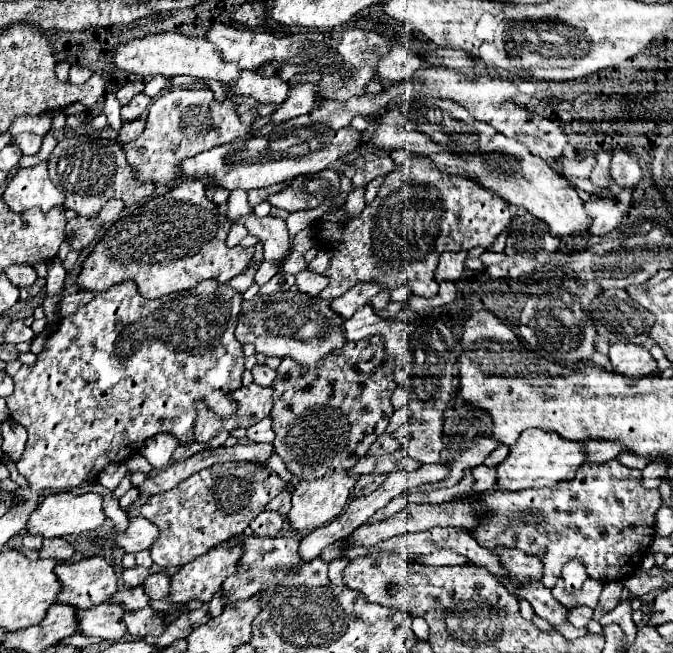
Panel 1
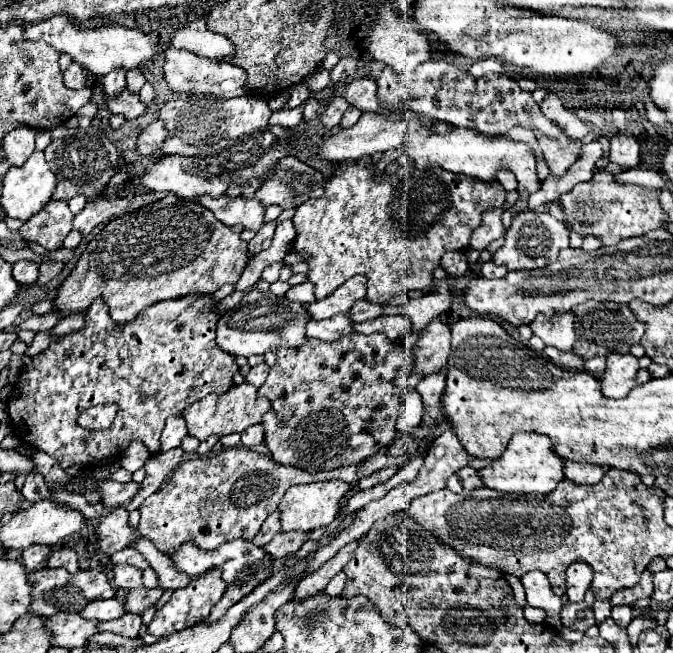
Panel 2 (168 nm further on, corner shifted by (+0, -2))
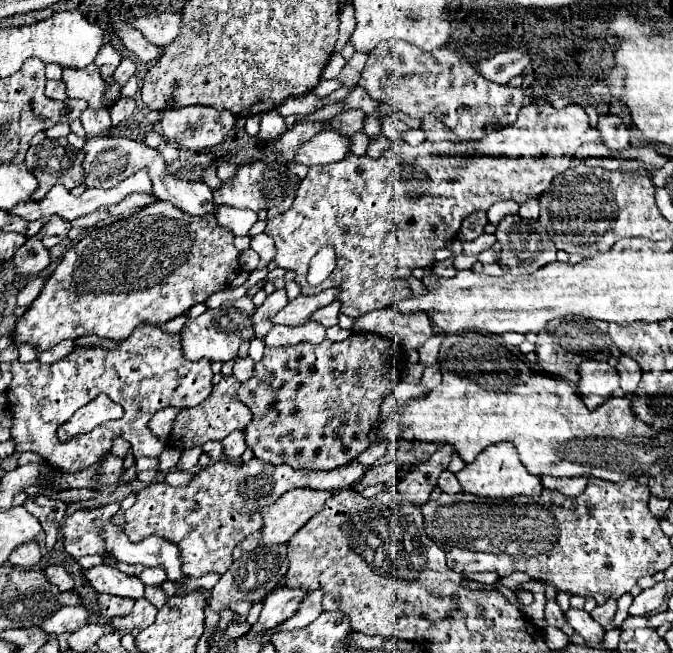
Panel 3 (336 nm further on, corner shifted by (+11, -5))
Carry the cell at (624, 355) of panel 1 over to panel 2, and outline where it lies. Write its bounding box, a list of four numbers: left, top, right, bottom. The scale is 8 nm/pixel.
[601,353,639,399]

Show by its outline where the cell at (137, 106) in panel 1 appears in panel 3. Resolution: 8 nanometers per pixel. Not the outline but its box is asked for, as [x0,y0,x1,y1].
[62,64,104,108]

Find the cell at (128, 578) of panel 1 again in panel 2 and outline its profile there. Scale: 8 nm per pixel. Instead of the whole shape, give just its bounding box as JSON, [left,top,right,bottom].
[115,565,141,591]

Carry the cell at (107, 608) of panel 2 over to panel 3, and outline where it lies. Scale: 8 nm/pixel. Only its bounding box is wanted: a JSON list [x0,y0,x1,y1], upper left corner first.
[42,606,88,634]

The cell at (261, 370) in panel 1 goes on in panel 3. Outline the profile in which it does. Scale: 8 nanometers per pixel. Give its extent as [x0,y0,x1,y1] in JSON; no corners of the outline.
[234,356,254,382]

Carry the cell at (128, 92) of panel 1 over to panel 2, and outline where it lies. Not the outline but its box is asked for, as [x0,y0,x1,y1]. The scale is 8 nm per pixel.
[127,69,145,93]

